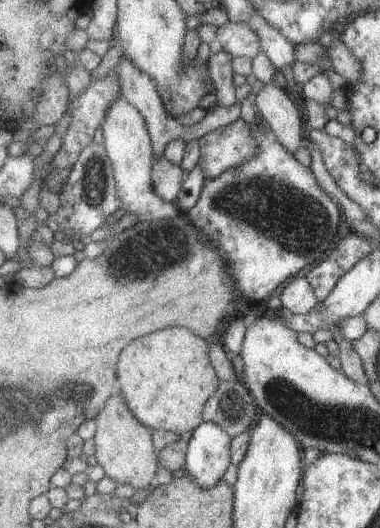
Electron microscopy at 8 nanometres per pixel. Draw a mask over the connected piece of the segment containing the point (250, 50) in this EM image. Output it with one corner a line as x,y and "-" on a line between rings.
229,20
224,25
217,27
217,39
228,53
234,57
258,57
264,52
262,39
254,31
252,25
244,23
234,23

